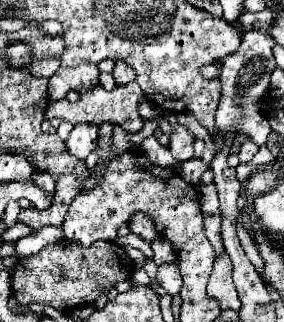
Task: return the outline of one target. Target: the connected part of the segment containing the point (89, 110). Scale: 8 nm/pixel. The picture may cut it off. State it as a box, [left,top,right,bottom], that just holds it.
[45,82,143,134]

